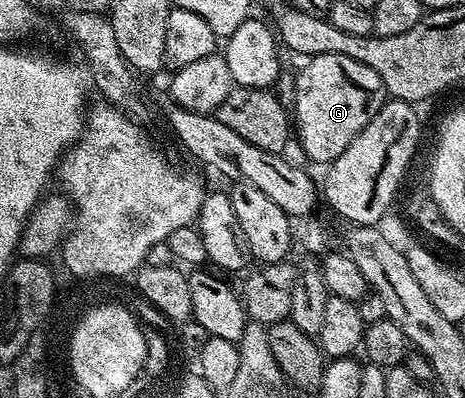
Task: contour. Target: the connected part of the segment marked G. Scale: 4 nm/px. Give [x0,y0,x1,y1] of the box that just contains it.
[293,53,389,165]

